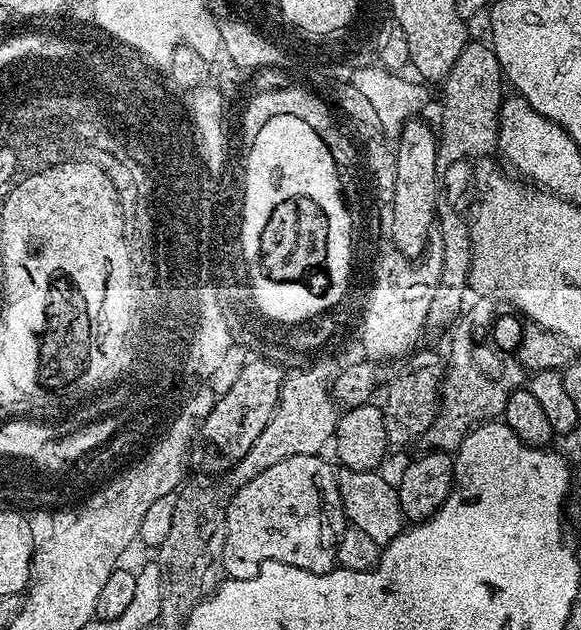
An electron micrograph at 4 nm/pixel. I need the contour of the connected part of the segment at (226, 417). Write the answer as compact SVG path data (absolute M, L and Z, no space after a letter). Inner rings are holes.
M268 357L250 358L239 373L238 380L231 389L214 405L211 413L203 420L203 435L211 450L217 454L213 467L222 473L228 472L234 463L255 445L259 433L267 429L267 421L277 412L277 403L281 399L281 380L283 368Z

